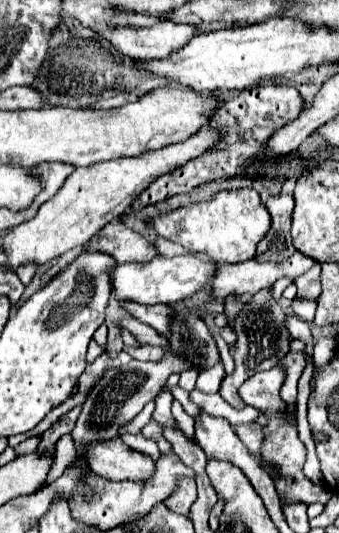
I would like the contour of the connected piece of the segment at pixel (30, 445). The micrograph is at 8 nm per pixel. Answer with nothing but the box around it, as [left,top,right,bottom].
[16,435,42,455]

